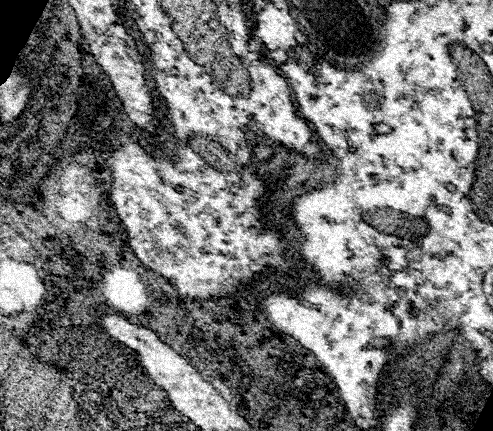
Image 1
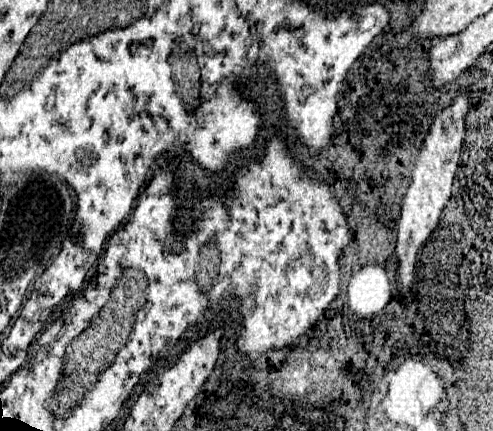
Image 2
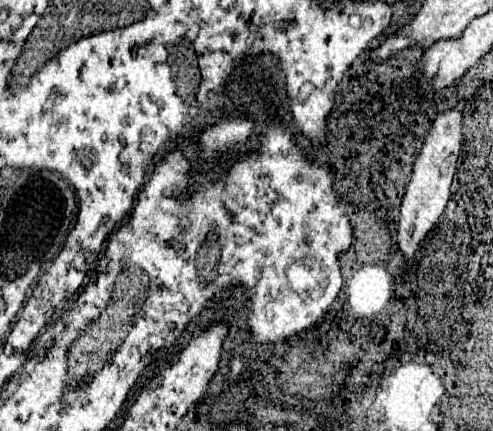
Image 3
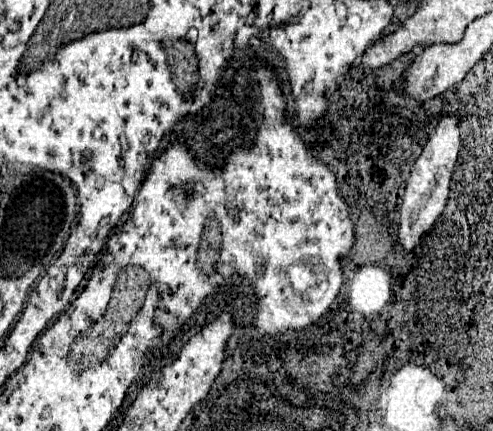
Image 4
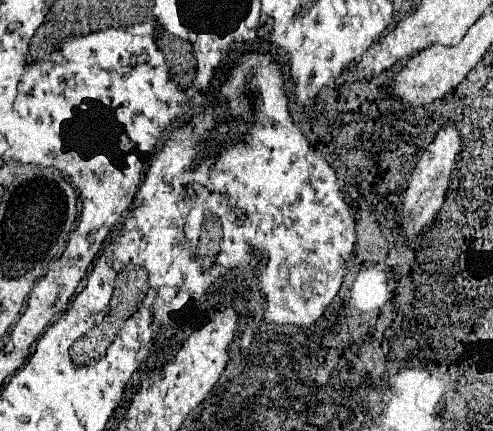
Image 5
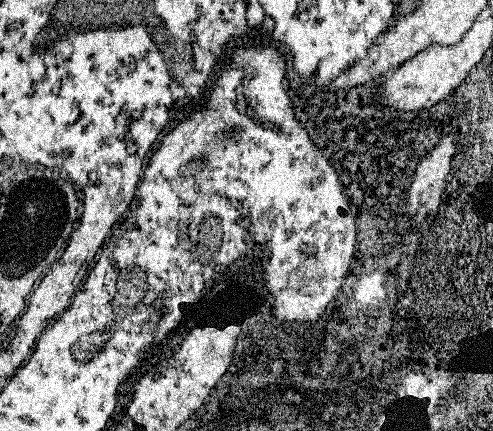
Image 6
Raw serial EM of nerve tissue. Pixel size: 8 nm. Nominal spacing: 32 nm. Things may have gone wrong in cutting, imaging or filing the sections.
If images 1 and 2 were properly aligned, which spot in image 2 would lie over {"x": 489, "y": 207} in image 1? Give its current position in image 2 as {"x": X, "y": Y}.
{"x": 130, "y": 3}

